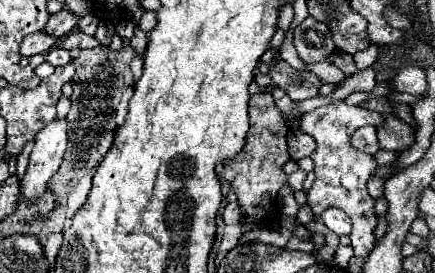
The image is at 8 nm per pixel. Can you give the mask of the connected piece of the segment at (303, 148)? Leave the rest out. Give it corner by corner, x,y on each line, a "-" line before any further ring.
295,129
293,135
295,135
295,139
287,139
287,141
289,141
291,159
297,159
297,161
299,161
299,159
303,159
303,157
307,157
307,155
313,155
313,151
315,151
315,147
317,147
315,139
313,139
311,135
299,131
299,129

